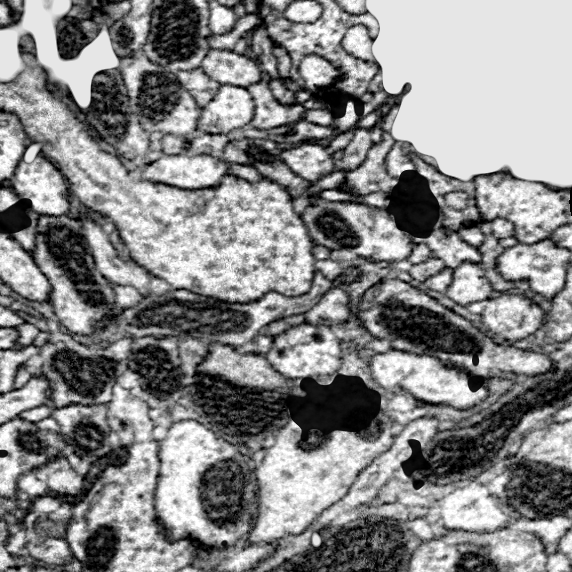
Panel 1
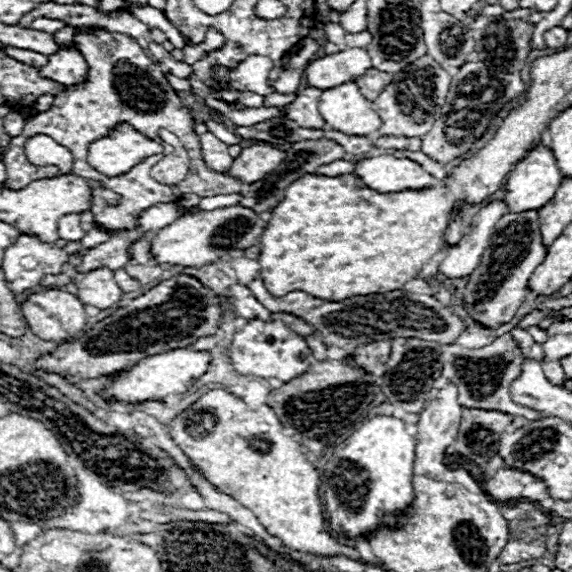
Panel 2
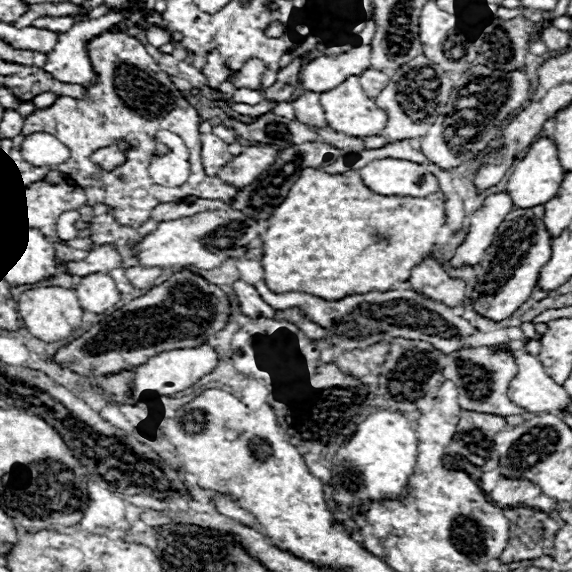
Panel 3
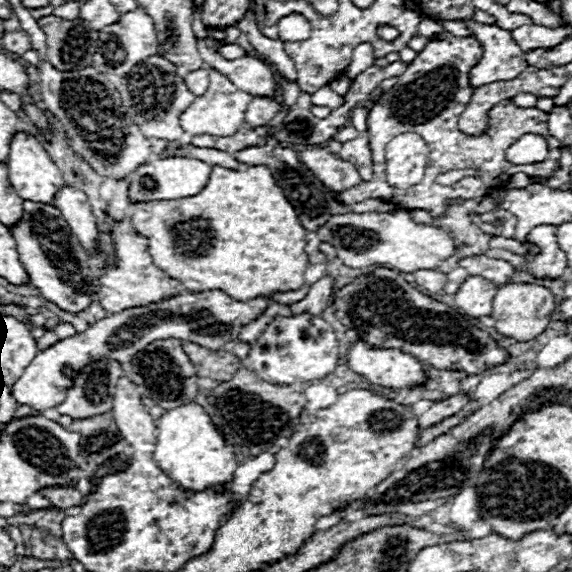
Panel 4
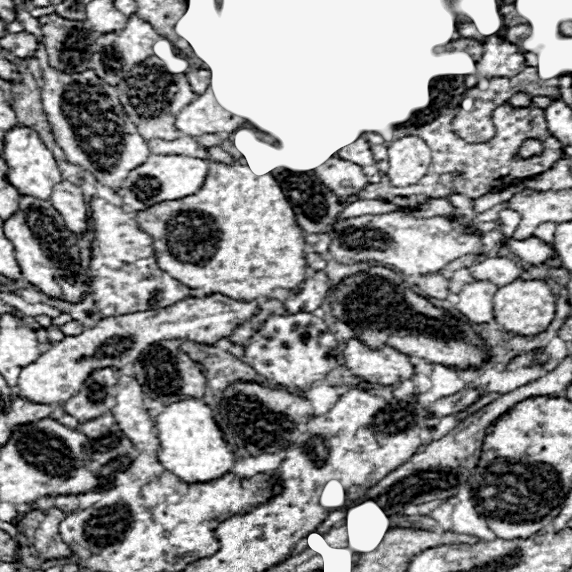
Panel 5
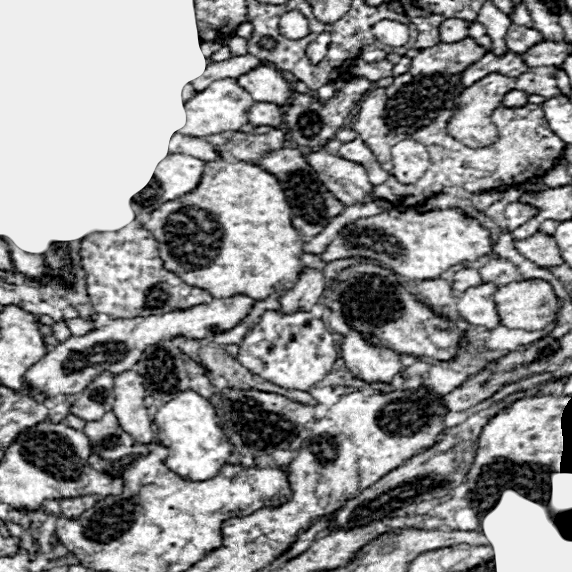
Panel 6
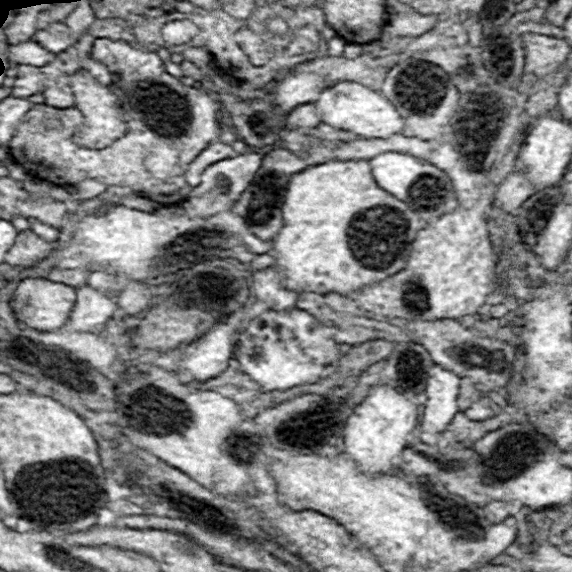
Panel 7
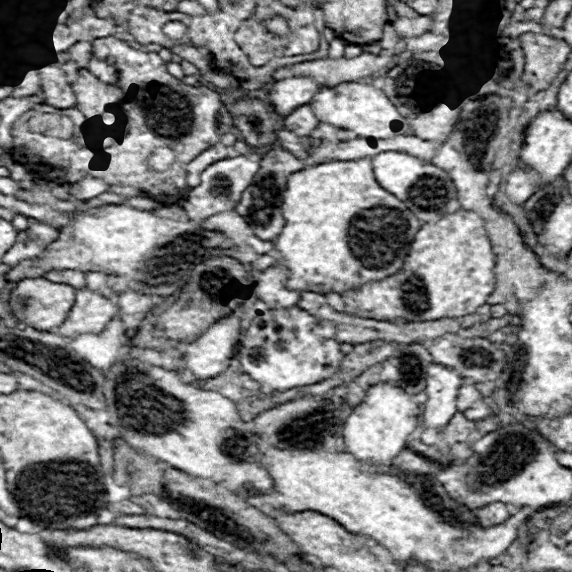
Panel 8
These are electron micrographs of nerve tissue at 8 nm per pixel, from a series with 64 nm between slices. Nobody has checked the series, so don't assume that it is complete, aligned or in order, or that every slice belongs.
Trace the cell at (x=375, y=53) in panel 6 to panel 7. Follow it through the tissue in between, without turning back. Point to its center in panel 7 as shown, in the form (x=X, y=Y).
(x=195, y=55)

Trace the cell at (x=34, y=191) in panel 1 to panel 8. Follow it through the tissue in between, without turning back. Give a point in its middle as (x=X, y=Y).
(x=550, y=144)

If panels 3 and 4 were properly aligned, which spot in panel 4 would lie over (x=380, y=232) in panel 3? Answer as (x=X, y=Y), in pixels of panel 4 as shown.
(x=191, y=232)

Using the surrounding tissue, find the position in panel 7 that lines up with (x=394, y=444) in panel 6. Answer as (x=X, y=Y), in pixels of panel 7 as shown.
(x=177, y=444)

